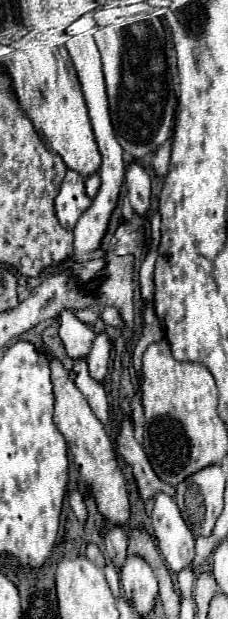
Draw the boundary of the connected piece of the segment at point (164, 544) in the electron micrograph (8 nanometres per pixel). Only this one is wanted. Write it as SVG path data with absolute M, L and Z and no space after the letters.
M158 493L154 497L152 527L158 541L158 549L162 551L170 571L178 573L182 567L192 563L194 535L186 527L176 501L166 493Z

